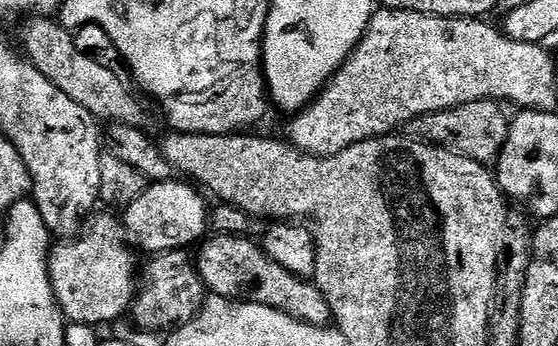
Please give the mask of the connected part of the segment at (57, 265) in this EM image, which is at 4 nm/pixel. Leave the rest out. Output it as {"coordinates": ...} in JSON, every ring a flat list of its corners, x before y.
{"coordinates":[[97,213,79,236,57,241,48,255,54,296,69,323,95,328,99,322,115,323,129,313,138,293,137,251,126,237,123,221,115,213,104,213,108,214]]}

